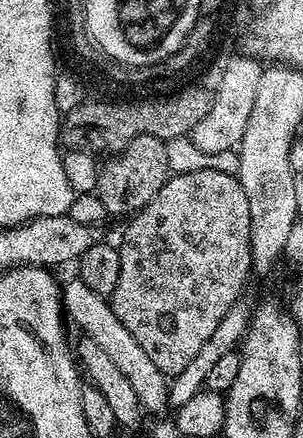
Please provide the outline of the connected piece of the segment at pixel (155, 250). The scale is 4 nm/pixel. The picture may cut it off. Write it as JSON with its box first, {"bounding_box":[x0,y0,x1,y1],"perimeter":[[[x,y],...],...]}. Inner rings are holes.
{"bounding_box":[111,170,254,375],"perimeter":[[[203,170],[192,171],[190,174],[173,175],[157,192],[155,199],[151,199],[151,203],[147,203],[138,213],[132,214],[128,218],[127,224],[129,226],[126,227],[125,234],[122,235],[121,241],[119,240],[121,250],[119,283],[113,292],[111,304],[115,315],[119,315],[119,323],[123,323],[123,327],[127,327],[127,331],[131,331],[131,335],[135,335],[135,340],[139,342],[139,347],[143,347],[143,351],[147,351],[151,363],[155,363],[155,367],[159,367],[159,371],[163,371],[166,375],[176,375],[179,371],[183,371],[183,367],[187,367],[187,363],[191,363],[191,359],[195,359],[199,347],[203,347],[203,343],[207,343],[207,339],[211,339],[211,334],[214,333],[215,327],[219,327],[223,315],[227,315],[227,311],[231,311],[235,302],[242,300],[244,293],[241,292],[244,291],[245,284],[249,281],[249,273],[254,272],[253,256],[251,255],[251,211],[247,211],[247,195],[243,191],[241,182],[231,173]]]}

